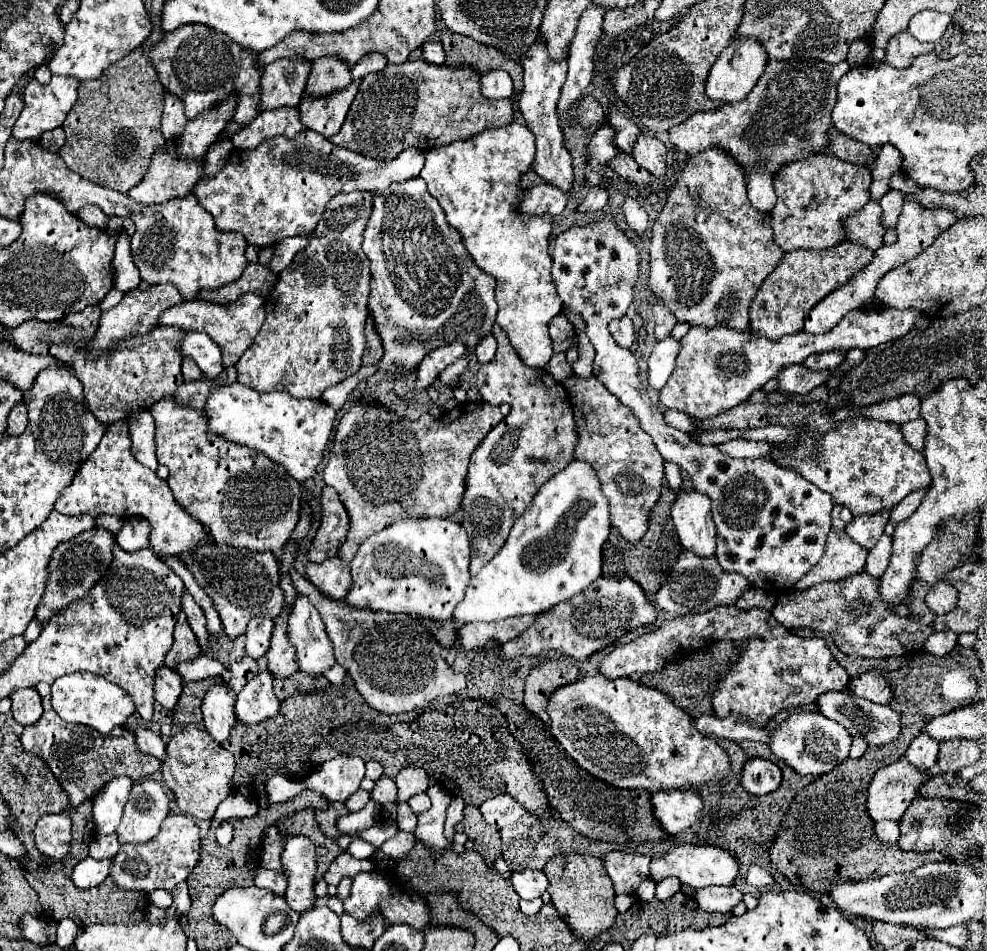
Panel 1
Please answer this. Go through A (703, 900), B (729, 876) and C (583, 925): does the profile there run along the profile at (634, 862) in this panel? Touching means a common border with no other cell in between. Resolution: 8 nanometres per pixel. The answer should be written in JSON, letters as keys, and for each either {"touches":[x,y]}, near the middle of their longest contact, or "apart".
{"A":"apart","B":{"touches":[648,867]},"C":{"touches":[608,876]}}

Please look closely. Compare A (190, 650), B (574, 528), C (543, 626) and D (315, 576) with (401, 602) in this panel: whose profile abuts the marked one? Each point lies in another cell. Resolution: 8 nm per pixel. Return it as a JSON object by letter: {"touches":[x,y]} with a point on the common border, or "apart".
{"A":"apart","B":{"touches":[462,598]},"C":"apart","D":{"touches":[352,581]}}

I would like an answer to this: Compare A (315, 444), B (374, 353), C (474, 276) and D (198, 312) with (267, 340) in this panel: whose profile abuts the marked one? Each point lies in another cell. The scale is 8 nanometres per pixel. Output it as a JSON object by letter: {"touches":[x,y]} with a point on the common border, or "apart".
{"A":{"touches":[278,391]},"B":{"touches":[365,340]},"C":{"touches":[367,255]},"D":{"touches":[256,334]}}

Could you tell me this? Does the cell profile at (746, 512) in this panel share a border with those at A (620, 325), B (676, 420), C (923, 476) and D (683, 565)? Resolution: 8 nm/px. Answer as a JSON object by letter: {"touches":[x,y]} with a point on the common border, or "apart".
{"A":{"touches":[612,336]},"B":{"touches":[674,427]},"C":{"touches":[784,467]},"D":{"touches":[731,572]}}

